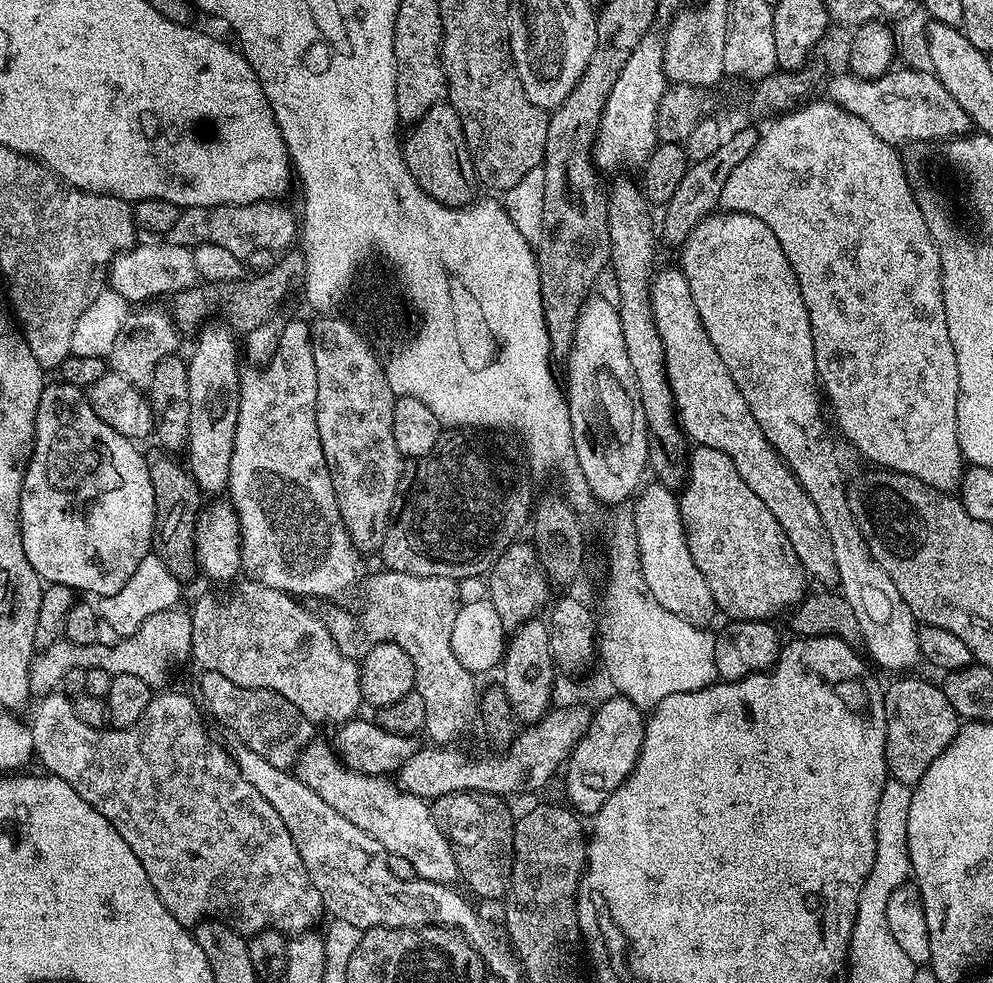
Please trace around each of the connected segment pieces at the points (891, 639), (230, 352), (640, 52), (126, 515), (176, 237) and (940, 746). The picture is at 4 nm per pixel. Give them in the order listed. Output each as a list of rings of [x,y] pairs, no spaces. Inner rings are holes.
[[[720,210],[708,216],[689,234],[680,254],[679,267],[690,286],[694,306],[698,306],[698,318],[702,318],[702,326],[714,350],[718,350],[718,358],[726,362],[726,370],[730,370],[734,386],[738,386],[742,398],[746,398],[746,406],[750,406],[754,422],[758,422],[770,446],[774,446],[774,450],[788,463],[789,470],[806,490],[810,502],[814,502],[814,506],[818,506],[818,514],[822,514],[830,546],[834,546],[838,592],[846,602],[850,602],[850,610],[854,610],[854,618],[858,618],[860,640],[865,648],[863,651],[870,660],[872,655],[871,663],[877,669],[880,667],[888,672],[896,672],[892,674],[907,673],[904,672],[907,668],[914,667],[922,660],[918,646],[918,621],[912,615],[910,606],[906,606],[902,594],[898,594],[898,586],[890,582],[890,574],[886,574],[886,570],[882,570],[882,566],[878,566],[878,562],[870,554],[861,525],[857,517],[856,520],[852,517],[852,508],[844,497],[844,488],[840,485],[840,456],[836,453],[836,444],[832,441],[823,418],[820,417],[822,398],[818,393],[810,318],[806,302],[802,298],[802,290],[798,286],[798,278],[782,250],[782,242],[774,238],[774,230],[770,230],[770,226],[762,222],[762,218]]]
[[[208,322],[195,337],[196,349],[188,360],[190,378],[190,426],[186,467],[191,472],[201,493],[220,494],[227,489],[230,474],[230,458],[234,454],[234,434],[238,426],[240,409],[240,377],[242,368],[236,365],[238,336],[231,327]]]
[[[649,34],[638,42],[638,46],[634,46],[630,58],[626,58],[626,66],[622,66],[622,74],[618,74],[618,82],[614,82],[614,90],[610,90],[610,98],[606,98],[606,106],[600,115],[592,149],[597,169],[616,172],[619,168],[632,168],[635,164],[636,167],[642,166],[656,148],[658,102],[662,102],[670,87],[670,81],[664,75],[664,46],[663,39]]]
[[[63,382],[49,383],[45,387],[42,398],[38,402],[38,414],[36,415],[36,437],[32,447],[32,457],[28,463],[28,469],[24,475],[24,490],[20,493],[20,537],[22,538],[22,550],[26,550],[26,558],[30,558],[30,566],[40,576],[41,581],[48,584],[61,584],[75,590],[77,593],[89,592],[93,598],[118,594],[130,574],[134,574],[138,562],[146,558],[154,548],[154,533],[156,531],[156,495],[154,486],[150,486],[150,470],[143,451],[139,452],[137,445],[128,440],[118,430],[114,430],[90,406],[87,395],[73,384]]]
[[[263,200],[253,204],[219,204],[209,208],[186,208],[181,211],[178,222],[166,234],[174,244],[195,246],[213,244],[230,250],[230,254],[249,258],[255,252],[268,252],[271,248],[284,250],[298,236],[298,216],[283,208],[276,200]]]
[[[896,678],[892,685],[887,685],[884,694],[884,709],[886,710],[886,754],[884,760],[888,764],[888,774],[893,781],[897,780],[900,784],[908,784],[907,786],[915,786],[922,778],[922,774],[926,774],[926,770],[930,770],[930,762],[934,762],[934,758],[938,758],[938,754],[942,754],[950,746],[950,742],[956,736],[962,727],[961,717],[957,716],[954,706],[950,706],[950,698],[946,698],[943,687],[938,683],[931,684],[928,680],[904,680],[908,678]]]

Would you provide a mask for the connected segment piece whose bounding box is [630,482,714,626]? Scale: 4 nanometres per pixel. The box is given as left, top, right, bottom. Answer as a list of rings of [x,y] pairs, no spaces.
[[[645,483],[639,489],[635,497],[636,505],[632,508],[630,525],[636,537],[642,578],[648,592],[654,594],[654,598],[670,614],[678,614],[678,618],[689,620],[697,626],[707,625],[707,620],[714,613],[712,595],[710,588],[706,586],[706,580],[702,578],[702,572],[698,570],[698,566],[694,566],[694,560],[690,558],[684,527],[680,522],[677,493],[662,483],[651,483]]]

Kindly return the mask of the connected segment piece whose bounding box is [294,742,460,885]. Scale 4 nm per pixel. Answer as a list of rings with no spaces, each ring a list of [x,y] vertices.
[[[313,742],[305,746],[304,751],[295,762],[294,775],[302,782],[306,782],[306,786],[310,786],[310,790],[314,790],[318,794],[318,798],[322,798],[322,802],[326,802],[326,806],[338,810],[338,814],[342,814],[342,818],[350,818],[350,822],[354,822],[354,826],[358,826],[358,830],[366,830],[366,834],[370,834],[370,838],[374,838],[374,842],[381,844],[385,852],[408,859],[414,866],[419,879],[451,885],[452,879],[455,881],[459,877],[460,871],[448,839],[432,820],[429,801],[401,790],[393,781],[392,785],[391,779],[382,776],[367,776],[350,770],[337,756],[335,747],[331,743]]]

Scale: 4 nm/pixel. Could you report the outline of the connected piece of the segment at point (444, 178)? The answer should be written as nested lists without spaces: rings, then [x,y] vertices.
[[[447,102],[435,104],[422,119],[415,121],[402,140],[404,161],[418,186],[430,198],[442,202],[448,208],[462,208],[477,199],[478,181],[470,150],[466,146],[466,134],[458,114]]]

